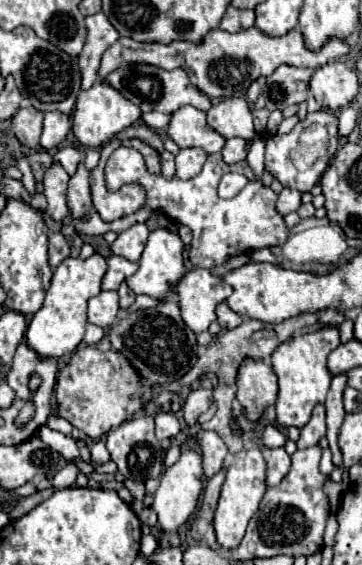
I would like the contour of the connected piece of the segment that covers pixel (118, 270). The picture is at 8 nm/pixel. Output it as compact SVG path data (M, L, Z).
M110 255L106 259L106 263L108 263L108 271L106 271L104 279L102 279L102 289L118 289L118 285L122 281L126 281L138 269L136 263L128 261L128 259L120 257L120 255Z

